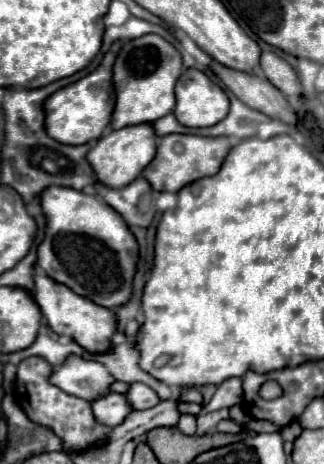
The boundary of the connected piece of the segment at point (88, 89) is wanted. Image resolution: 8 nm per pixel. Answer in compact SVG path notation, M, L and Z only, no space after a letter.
M122 42L112 44L102 64L94 72L60 88L46 100L46 130L54 140L62 144L86 144L88 140L100 138L108 130L108 124L112 122L112 104L116 104L116 94L112 88L112 60L116 60L120 44Z

